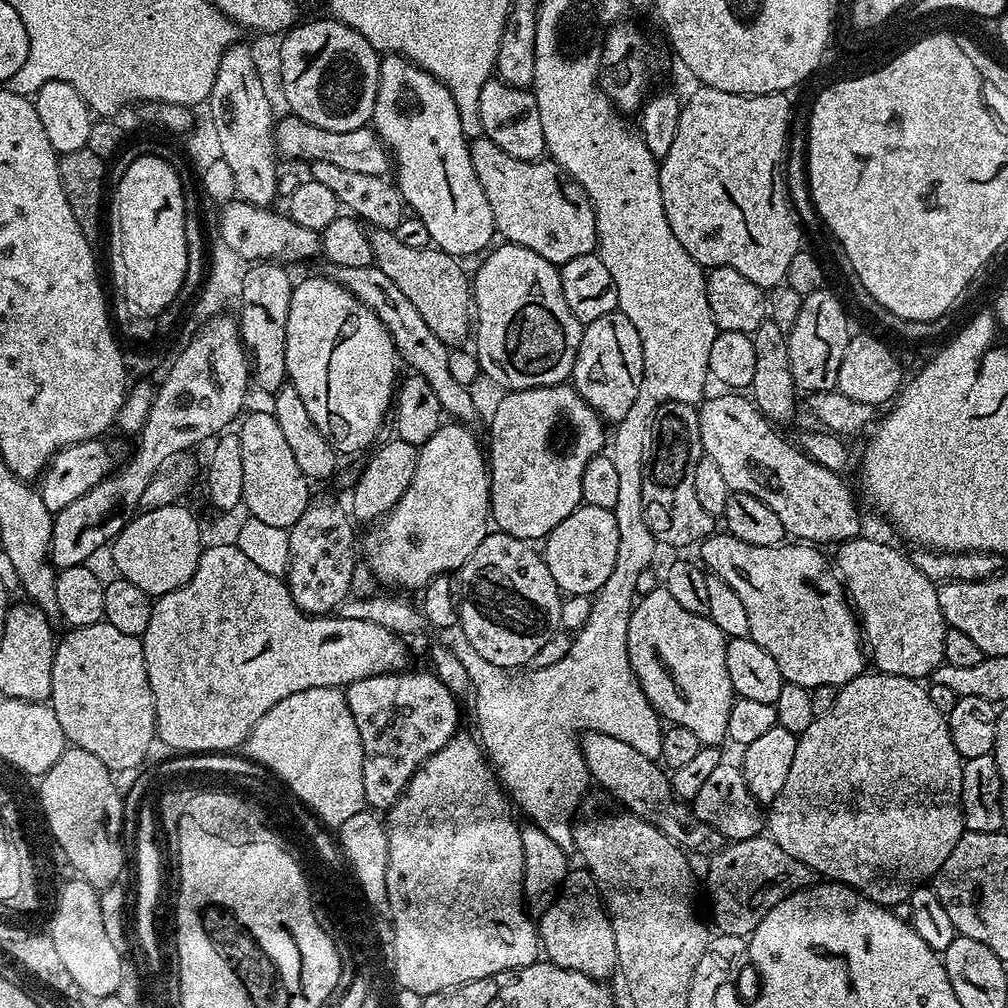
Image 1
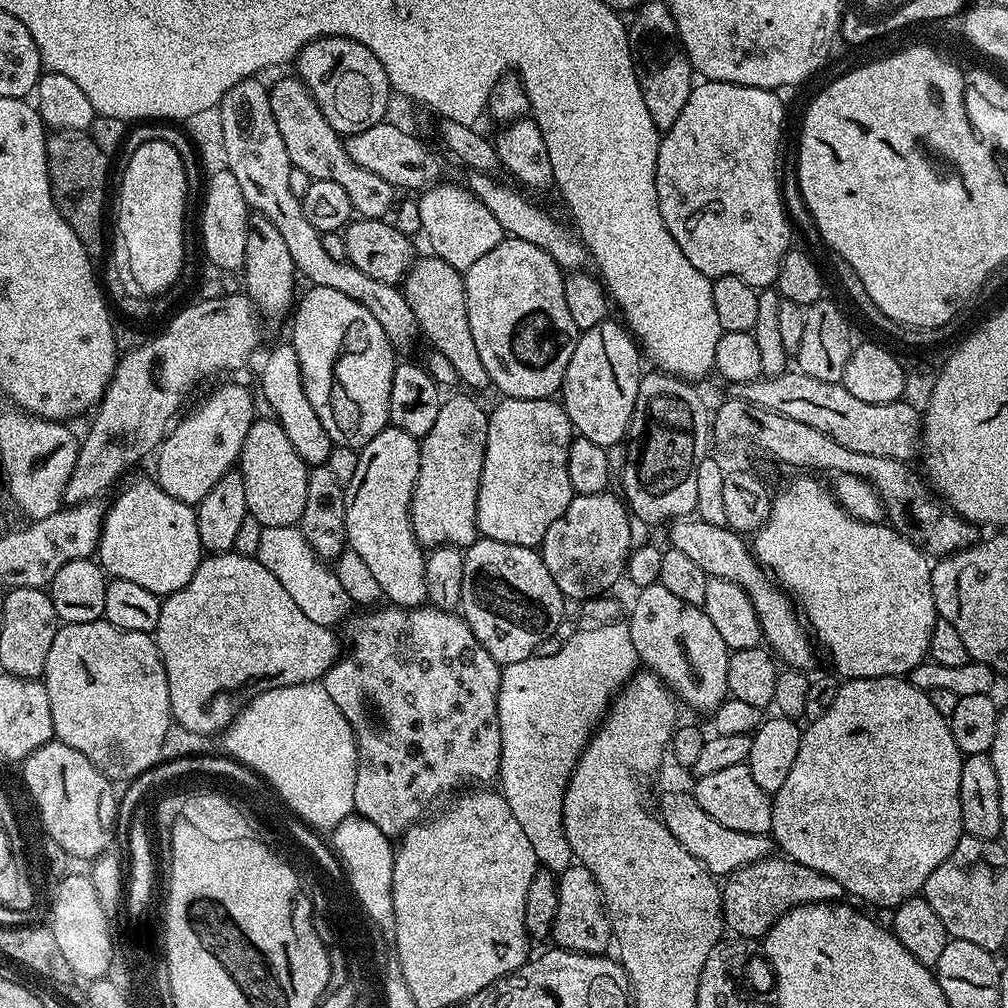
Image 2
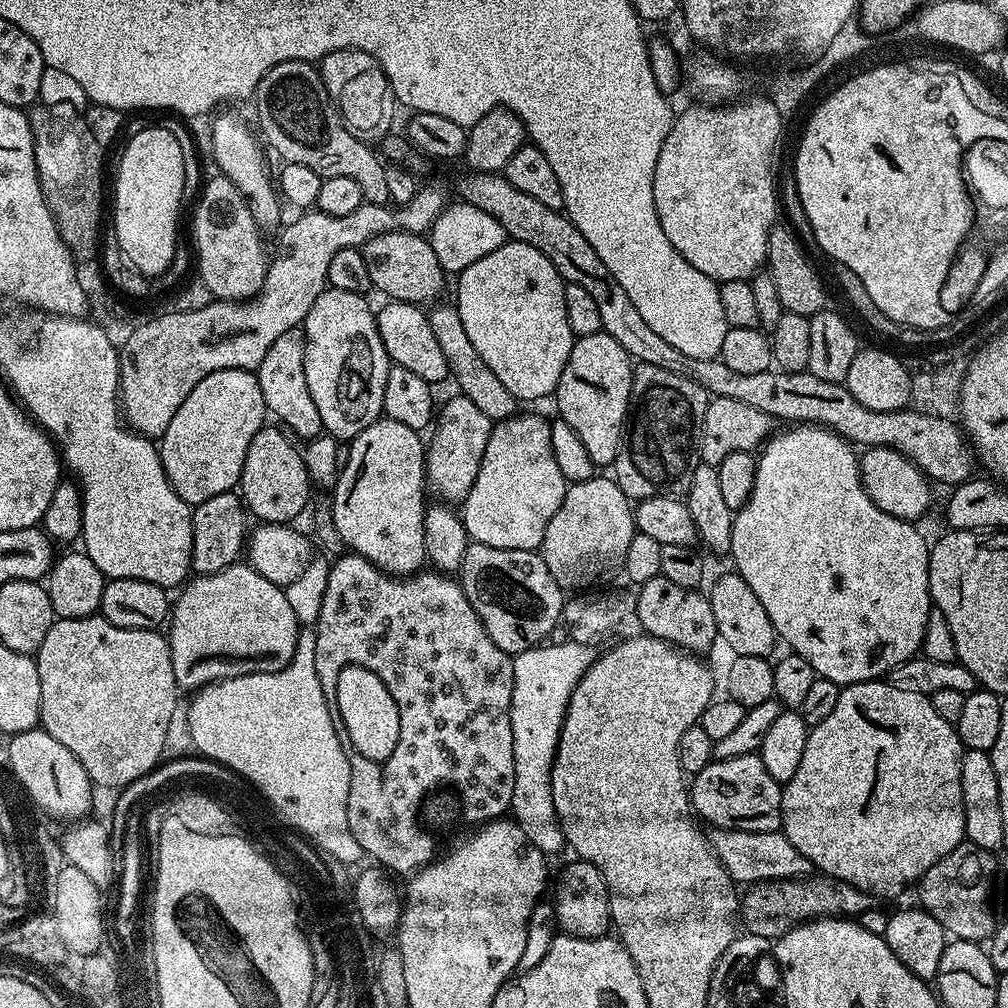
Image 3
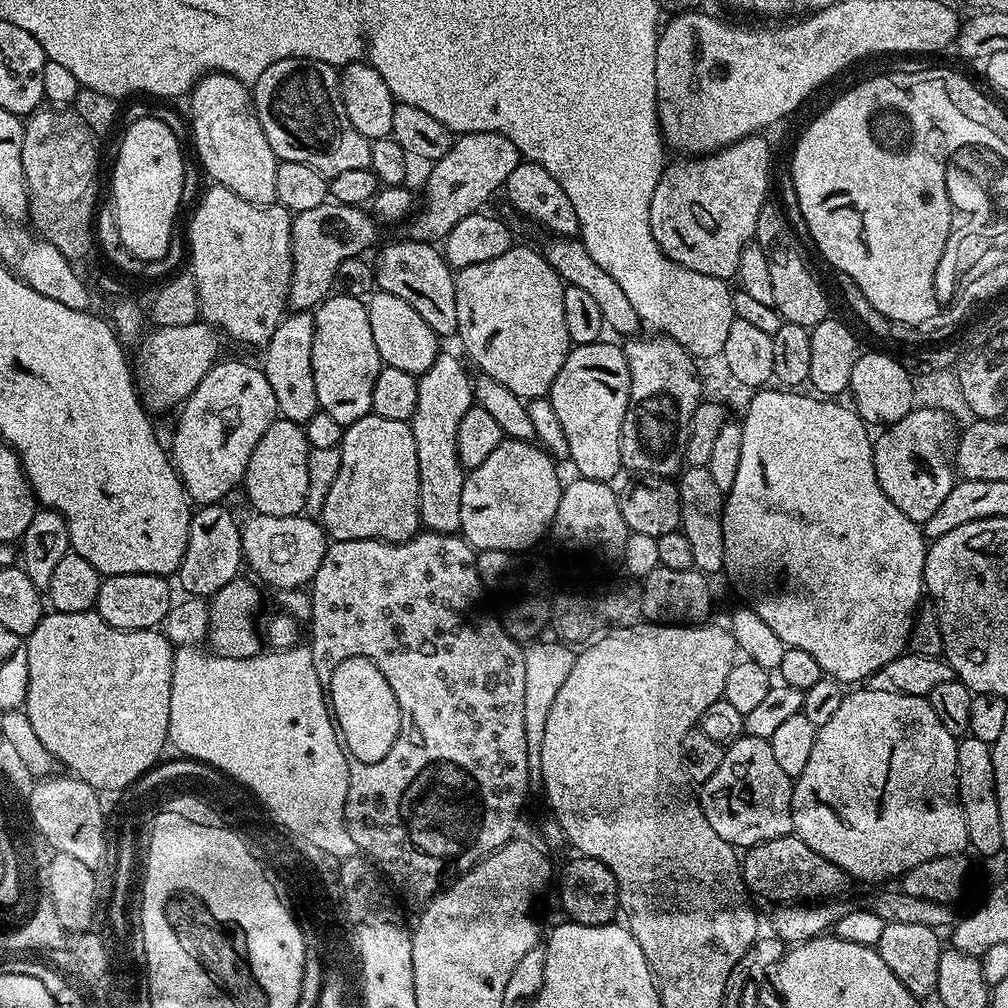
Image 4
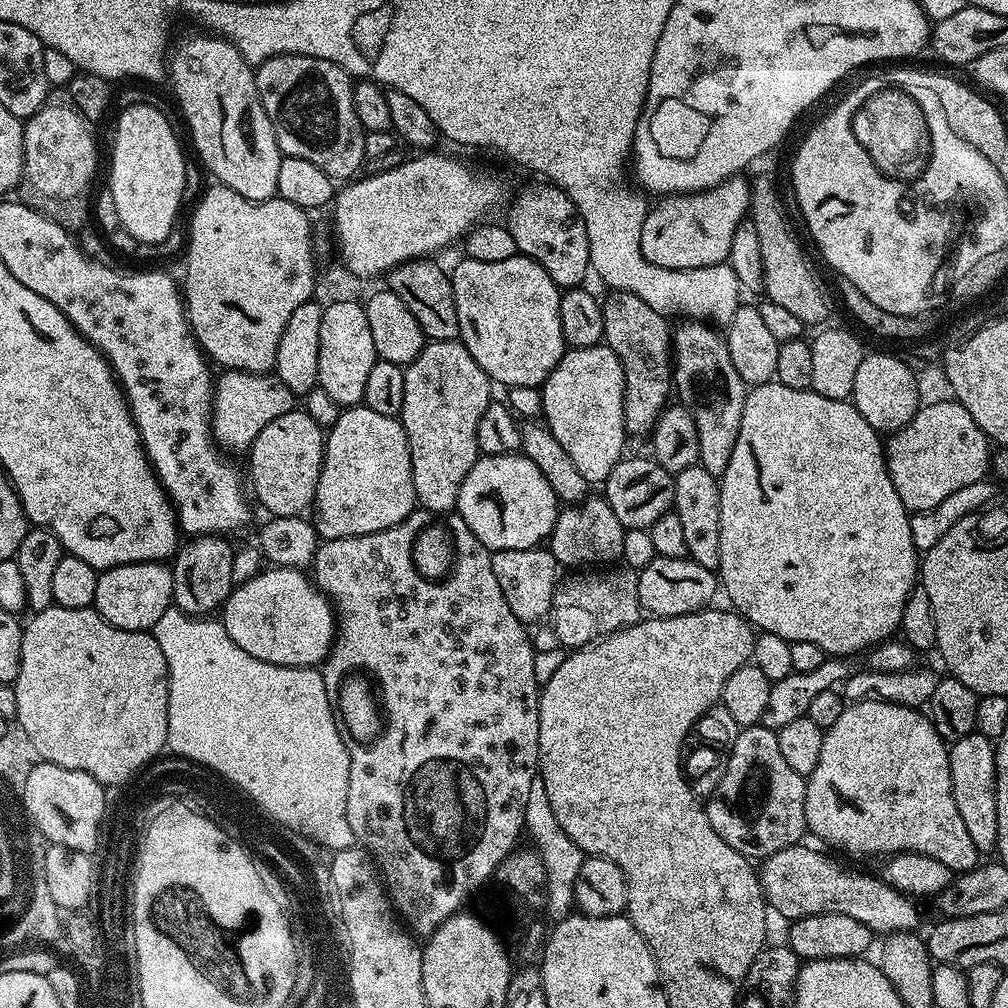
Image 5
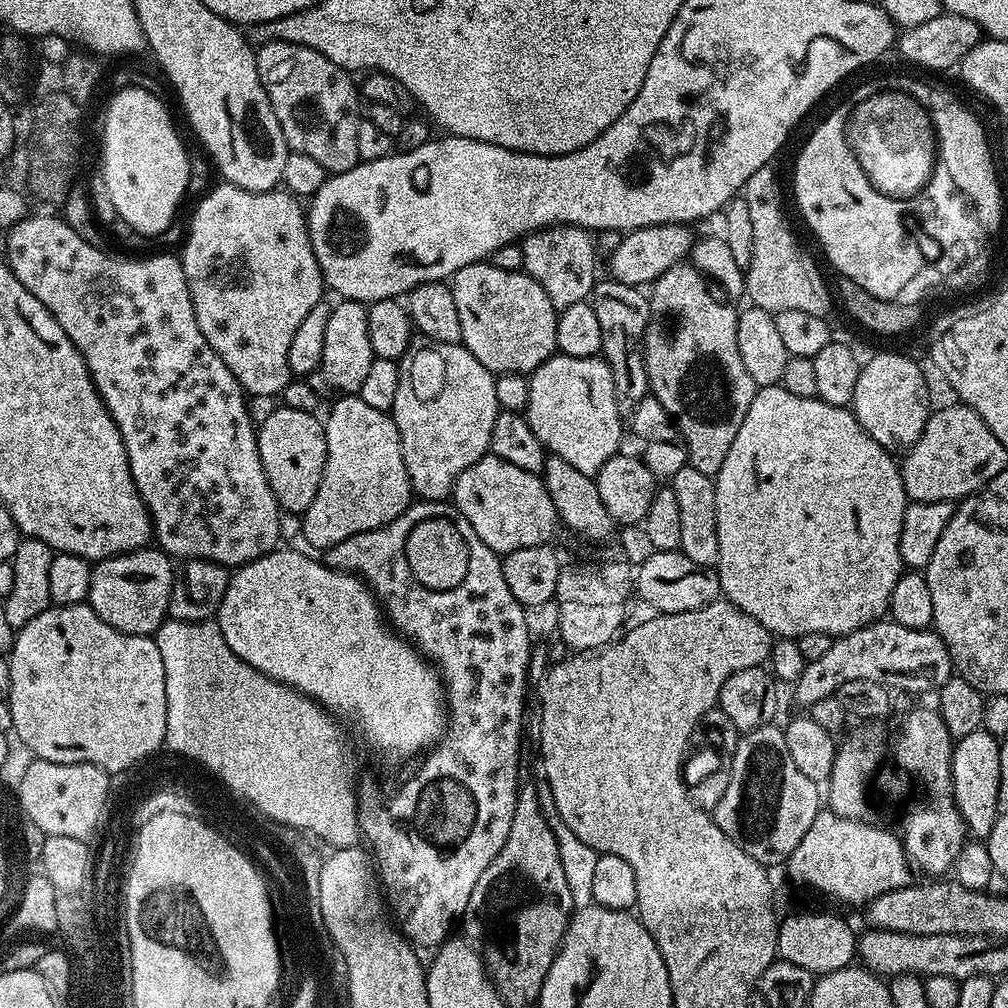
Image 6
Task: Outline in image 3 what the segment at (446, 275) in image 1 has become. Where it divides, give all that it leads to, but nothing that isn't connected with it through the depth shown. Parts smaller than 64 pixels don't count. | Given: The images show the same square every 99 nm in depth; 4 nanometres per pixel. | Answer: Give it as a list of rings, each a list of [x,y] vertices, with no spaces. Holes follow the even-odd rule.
[[[437,303],[428,312],[428,321],[434,330],[434,339],[438,341],[438,347],[441,348],[442,355],[446,357],[448,375],[453,381],[456,379],[456,384],[460,387],[457,388],[459,395],[470,398],[470,402],[474,402],[474,406],[478,406],[478,410],[482,410],[482,414],[486,414],[486,418],[490,418],[494,422],[508,420],[511,416],[517,415],[516,396],[510,394],[510,390],[506,390],[506,386],[502,386],[502,381],[494,375],[494,370],[490,370],[490,366],[486,366],[486,362],[482,362],[478,350],[474,350],[469,336],[466,335],[466,329],[462,327],[462,318],[458,318],[455,303],[444,303]]]

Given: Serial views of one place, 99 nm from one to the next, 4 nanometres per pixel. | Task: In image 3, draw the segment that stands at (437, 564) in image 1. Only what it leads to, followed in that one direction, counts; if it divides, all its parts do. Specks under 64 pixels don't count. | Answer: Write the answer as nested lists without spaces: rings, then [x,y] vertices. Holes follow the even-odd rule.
[[[453,394],[441,408],[439,405],[431,429],[432,441],[429,439],[426,444],[426,484],[441,496],[441,501],[456,506],[468,497],[474,478],[478,478],[482,454],[486,454],[486,442],[490,442],[493,423],[465,396]]]

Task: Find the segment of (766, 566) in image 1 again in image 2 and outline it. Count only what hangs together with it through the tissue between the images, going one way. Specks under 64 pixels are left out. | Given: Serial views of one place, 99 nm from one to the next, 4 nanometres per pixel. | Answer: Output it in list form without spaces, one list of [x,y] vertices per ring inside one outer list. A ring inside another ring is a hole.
[[[685,518],[682,520],[671,521],[670,527],[667,529],[668,541],[667,543],[673,548],[682,550],[682,554],[686,554],[691,558],[697,566],[702,566],[702,570],[710,578],[717,576],[718,578],[726,578],[730,582],[738,582],[738,586],[742,586],[742,590],[746,590],[746,594],[750,598],[750,602],[754,602],[754,610],[758,614],[758,622],[760,623],[760,634],[763,643],[787,667],[799,668],[801,670],[811,669],[812,664],[812,642],[814,646],[813,637],[810,635],[809,629],[806,627],[805,621],[802,619],[801,613],[795,612],[792,609],[794,600],[791,595],[756,560],[750,551],[750,544],[741,533],[734,531],[727,526],[710,526],[710,522],[701,520],[699,518]]]

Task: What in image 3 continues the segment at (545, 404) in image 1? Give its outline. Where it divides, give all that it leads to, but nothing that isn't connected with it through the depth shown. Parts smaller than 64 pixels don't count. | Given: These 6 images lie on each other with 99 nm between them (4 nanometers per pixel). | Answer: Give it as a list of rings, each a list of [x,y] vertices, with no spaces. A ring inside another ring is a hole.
[[[517,414],[493,423],[478,478],[474,478],[470,494],[462,501],[462,519],[469,541],[514,550],[539,549],[546,526],[558,514],[569,486],[562,470],[558,470],[550,438],[550,423],[540,416]]]

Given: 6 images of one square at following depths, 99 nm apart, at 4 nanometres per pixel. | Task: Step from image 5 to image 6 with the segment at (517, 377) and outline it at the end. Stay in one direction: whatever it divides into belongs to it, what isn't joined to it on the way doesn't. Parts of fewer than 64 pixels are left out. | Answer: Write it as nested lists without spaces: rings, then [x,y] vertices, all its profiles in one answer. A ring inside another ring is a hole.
[[[491,262],[467,264],[450,278],[454,306],[458,306],[458,322],[462,322],[462,343],[465,348],[494,374],[531,374],[556,352],[556,317],[558,309],[546,298],[546,290],[521,270],[502,270]]]

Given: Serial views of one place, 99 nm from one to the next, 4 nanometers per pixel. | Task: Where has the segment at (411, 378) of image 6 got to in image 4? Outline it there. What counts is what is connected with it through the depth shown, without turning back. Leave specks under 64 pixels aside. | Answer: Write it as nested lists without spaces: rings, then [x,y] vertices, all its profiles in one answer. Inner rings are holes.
[[[441,354],[434,366],[417,379],[418,406],[410,421],[414,434],[414,447],[418,449],[418,506],[420,523],[434,532],[456,534],[460,532],[462,514],[462,486],[466,469],[458,458],[458,422],[462,414],[474,407],[472,382],[464,373],[456,356]]]

